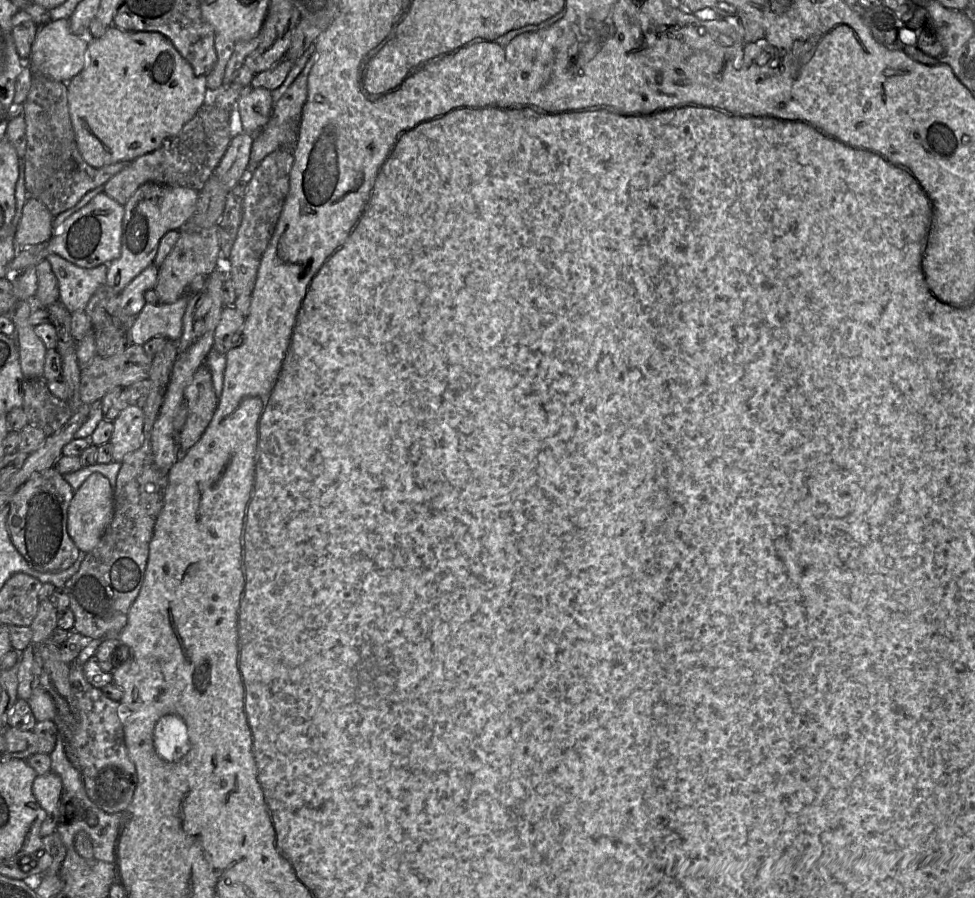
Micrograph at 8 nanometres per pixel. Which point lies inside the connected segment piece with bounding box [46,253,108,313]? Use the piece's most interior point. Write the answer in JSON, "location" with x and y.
{"location":[76,284]}

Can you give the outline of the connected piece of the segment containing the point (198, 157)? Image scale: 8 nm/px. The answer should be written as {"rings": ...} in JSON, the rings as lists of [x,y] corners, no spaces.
{"rings":[[[206,90],[205,103],[183,125],[179,133],[166,139],[158,149],[136,158],[115,174],[104,185],[104,192],[125,206],[135,191],[147,182],[200,191],[213,174],[233,136],[234,123],[230,113],[213,105],[213,98],[208,97]]]}

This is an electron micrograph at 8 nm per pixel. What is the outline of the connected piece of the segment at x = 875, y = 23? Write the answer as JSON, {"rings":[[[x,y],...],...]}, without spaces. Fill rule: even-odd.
{"rings":[[[883,4],[866,9],[863,20],[870,28],[876,41],[886,48],[903,50],[906,46],[901,39],[904,23],[892,9]]]}

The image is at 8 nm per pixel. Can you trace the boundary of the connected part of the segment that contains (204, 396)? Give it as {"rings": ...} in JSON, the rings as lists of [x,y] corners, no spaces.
{"rings":[[[206,364],[197,369],[191,383],[185,388],[184,401],[188,407],[188,416],[179,432],[181,452],[187,452],[199,441],[217,408],[218,399]]]}

